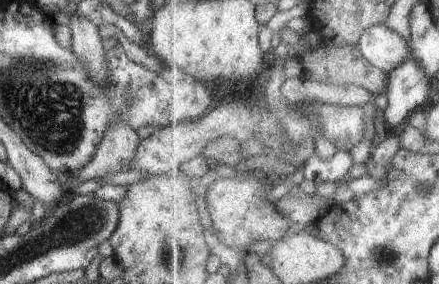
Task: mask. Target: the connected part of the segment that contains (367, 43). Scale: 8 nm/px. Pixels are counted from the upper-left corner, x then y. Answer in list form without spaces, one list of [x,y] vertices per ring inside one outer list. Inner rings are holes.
[[[385,24],[366,30],[359,46],[374,65],[390,74],[413,56],[411,42]]]

